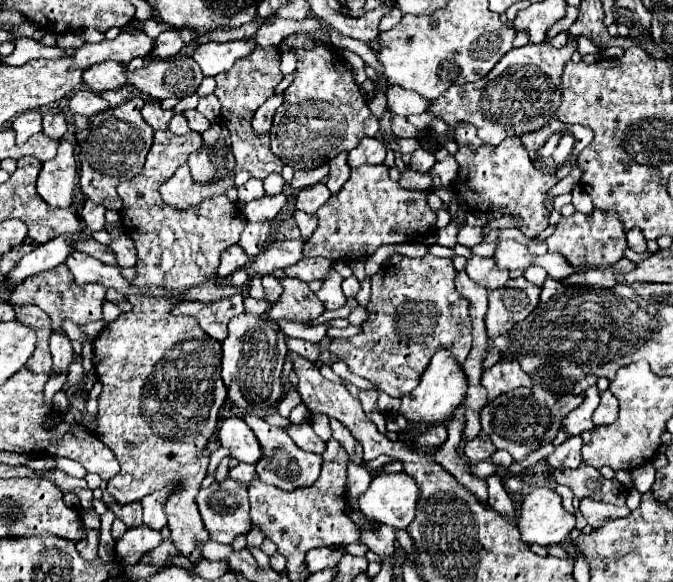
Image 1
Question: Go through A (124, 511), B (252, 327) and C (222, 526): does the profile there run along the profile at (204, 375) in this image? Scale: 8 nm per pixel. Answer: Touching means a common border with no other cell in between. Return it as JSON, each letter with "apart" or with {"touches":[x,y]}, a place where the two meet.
{"A":{"touches":[127,502]},"B":{"touches":[220,372]},"C":{"touches":[200,514]}}

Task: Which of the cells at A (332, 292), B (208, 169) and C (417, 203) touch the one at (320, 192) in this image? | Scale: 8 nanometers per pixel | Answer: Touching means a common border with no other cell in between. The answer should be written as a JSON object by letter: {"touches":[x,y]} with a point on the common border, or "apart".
{"A":"apart","B":"apart","C":{"touches":[322,205]}}

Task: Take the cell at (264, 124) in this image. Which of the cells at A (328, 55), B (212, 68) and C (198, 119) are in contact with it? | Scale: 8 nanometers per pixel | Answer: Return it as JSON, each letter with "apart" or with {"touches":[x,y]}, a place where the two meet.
{"A":{"touches":[275,113]},"B":"apart","C":"apart"}

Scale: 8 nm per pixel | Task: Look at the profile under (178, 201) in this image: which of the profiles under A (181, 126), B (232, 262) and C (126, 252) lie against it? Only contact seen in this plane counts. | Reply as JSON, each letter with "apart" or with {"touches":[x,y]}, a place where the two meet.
{"A":"apart","B":"apart","C":"apart"}

